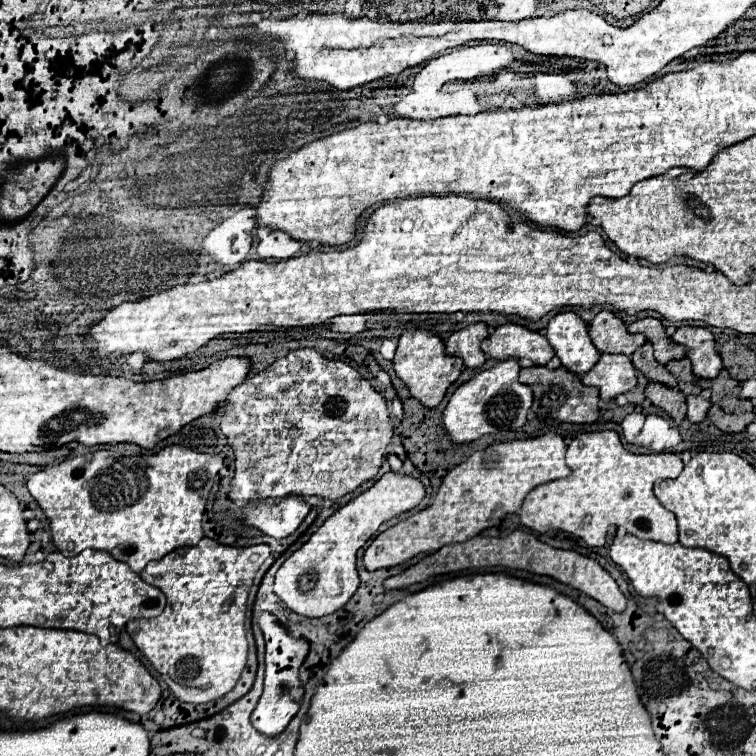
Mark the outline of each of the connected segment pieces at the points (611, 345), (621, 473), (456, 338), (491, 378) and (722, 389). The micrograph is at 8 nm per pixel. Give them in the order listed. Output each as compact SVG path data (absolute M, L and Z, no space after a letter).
M608 310L598 312L588 328L590 328L588 332L590 332L592 344L600 352L608 352L608 354L630 356L634 354L636 348L640 348L646 342L642 334L628 334L624 322Z
M614 430L578 434L566 452L566 464L572 470L568 478L546 482L534 488L522 508L522 526L544 534L548 530L564 530L582 538L588 546L604 546L610 526L626 528L644 540L674 544L678 542L676 516L666 510L652 492L658 478L678 478L684 464L680 454L632 454L620 444Z
M484 322L466 326L466 328L450 334L450 338L446 340L446 354L462 358L468 368L480 368L486 362L484 352L480 350L480 344L486 336L488 336L488 332L486 332Z
M514 358L494 364L478 372L470 382L462 384L450 398L442 418L452 442L472 442L484 434L502 430L518 430L526 424L526 414L532 406L532 388L518 382L520 364Z
M722 370L722 372L720 372L716 378L712 378L712 380L702 380L702 378L698 378L696 384L698 384L700 388L708 388L708 390L712 392L710 402L716 404L716 406L720 406L724 412L732 412L732 410L736 408L740 386L738 386L736 380L732 380L732 378L728 376L726 370Z

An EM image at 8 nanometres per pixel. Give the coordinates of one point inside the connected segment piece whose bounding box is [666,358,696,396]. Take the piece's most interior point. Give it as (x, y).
(681, 369)

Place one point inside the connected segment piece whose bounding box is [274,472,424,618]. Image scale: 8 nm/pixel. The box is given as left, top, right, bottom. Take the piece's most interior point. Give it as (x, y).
(318, 579)

